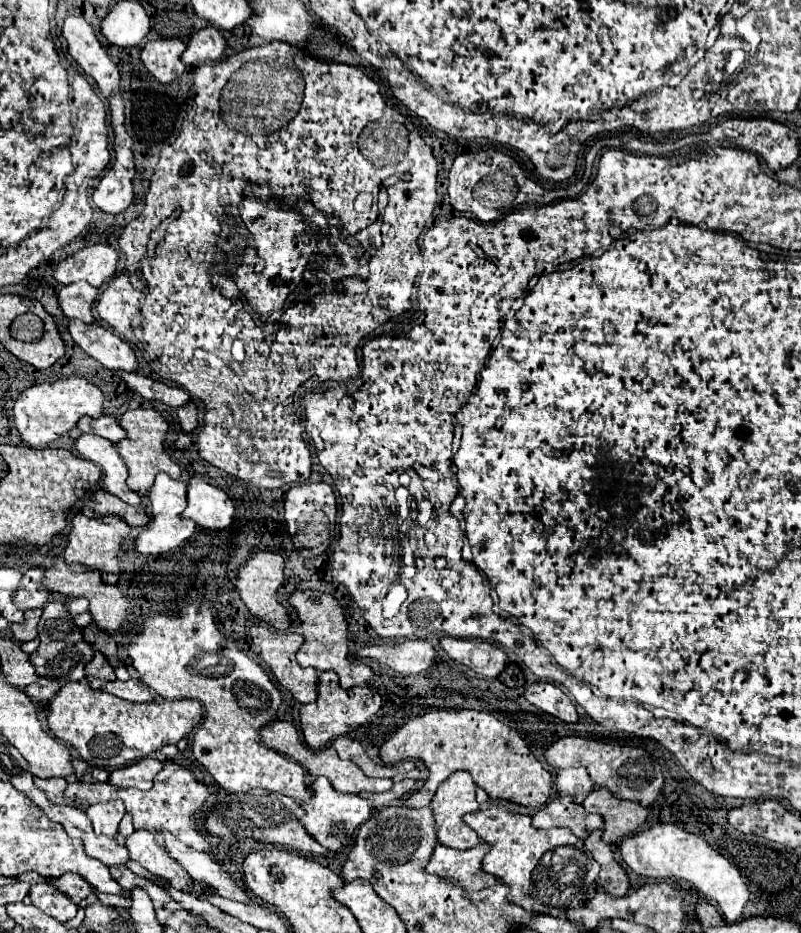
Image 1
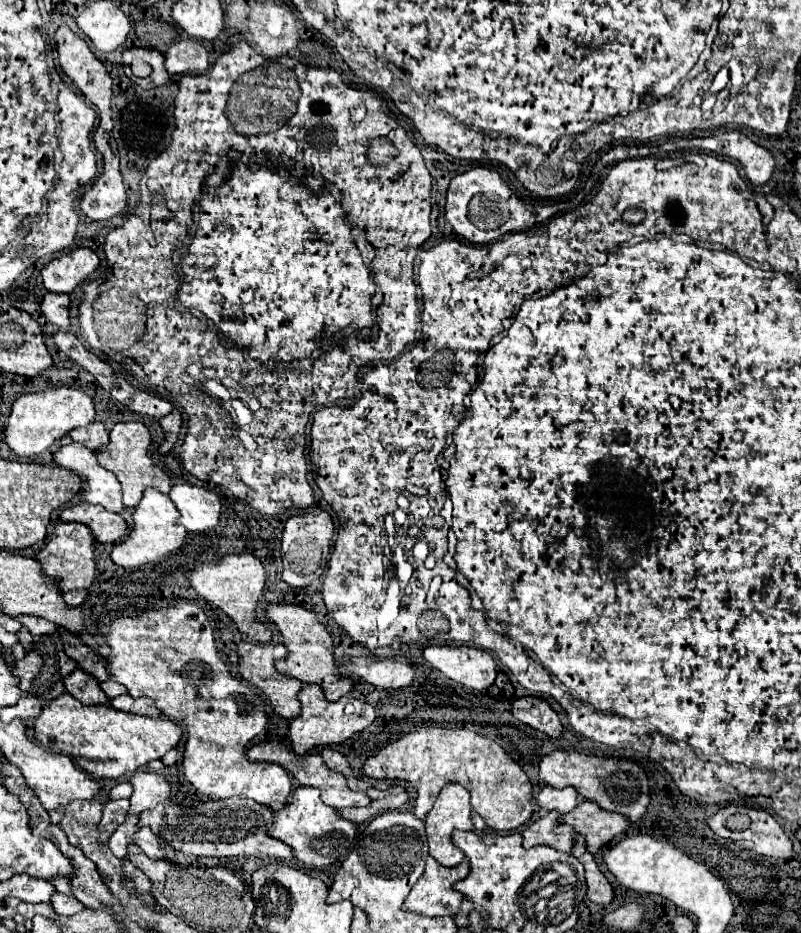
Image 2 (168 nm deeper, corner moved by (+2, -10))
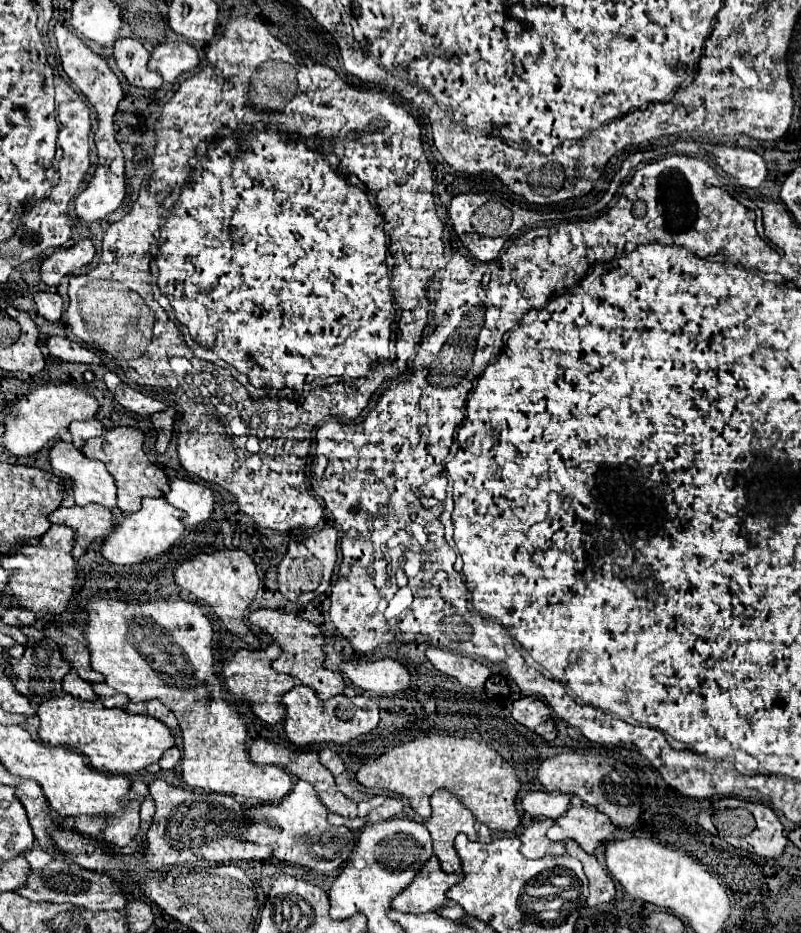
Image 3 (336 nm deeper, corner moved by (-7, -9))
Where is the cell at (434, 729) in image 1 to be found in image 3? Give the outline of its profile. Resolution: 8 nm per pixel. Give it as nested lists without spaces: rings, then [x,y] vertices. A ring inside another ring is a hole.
[[[447,734],[419,736],[407,744],[395,746],[375,760],[365,762],[355,778],[367,788],[387,788],[407,796],[421,818],[429,818],[431,814],[429,798],[433,792],[449,788],[489,830],[513,832],[521,824],[521,814],[517,810],[521,780],[517,778],[517,772],[503,756],[475,738]]]

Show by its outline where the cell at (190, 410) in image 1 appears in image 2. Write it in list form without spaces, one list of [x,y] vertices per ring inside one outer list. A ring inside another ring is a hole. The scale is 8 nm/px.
[[[172,409],[168,415],[160,417],[158,423],[162,425],[162,429],[164,429],[166,433],[174,433],[174,435],[178,435],[178,433],[180,433],[180,425],[182,425],[180,411],[178,411],[178,409]]]

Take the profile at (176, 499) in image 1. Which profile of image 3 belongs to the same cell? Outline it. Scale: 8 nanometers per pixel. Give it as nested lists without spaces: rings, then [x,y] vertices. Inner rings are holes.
[[[163,496],[145,498],[141,510],[125,516],[125,520],[113,530],[113,534],[107,536],[101,552],[109,562],[121,564],[121,566],[141,564],[141,562],[159,558],[163,554],[167,554],[167,550],[171,550],[175,546],[175,542],[181,538],[181,534],[185,532],[183,518],[185,518],[185,514],[181,510],[177,510],[175,506],[171,506],[169,502],[165,502]]]

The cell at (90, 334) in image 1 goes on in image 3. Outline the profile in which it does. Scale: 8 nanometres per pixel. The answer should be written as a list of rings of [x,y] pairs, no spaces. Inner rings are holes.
[[[49,336],[49,338],[45,340],[45,344],[47,344],[49,352],[51,352],[53,356],[57,356],[59,360],[65,360],[65,362],[101,364],[99,356],[97,356],[93,350],[89,350],[89,348],[85,348],[85,346],[81,346],[81,344],[73,342],[73,340],[69,340],[69,338],[65,338],[65,336]]]

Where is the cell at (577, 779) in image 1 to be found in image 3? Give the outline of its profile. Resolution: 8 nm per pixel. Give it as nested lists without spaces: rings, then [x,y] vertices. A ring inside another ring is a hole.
[[[529,792],[523,796],[521,808],[531,816],[531,818],[561,818],[567,814],[571,808],[571,794],[561,794],[561,792]]]

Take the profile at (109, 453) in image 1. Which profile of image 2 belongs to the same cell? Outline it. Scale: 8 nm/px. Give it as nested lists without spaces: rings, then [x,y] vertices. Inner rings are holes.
[[[70,443],[54,453],[54,463],[58,467],[74,471],[82,479],[84,503],[102,505],[114,513],[120,513],[124,509],[118,479],[96,463],[94,451],[80,447],[80,443]]]

